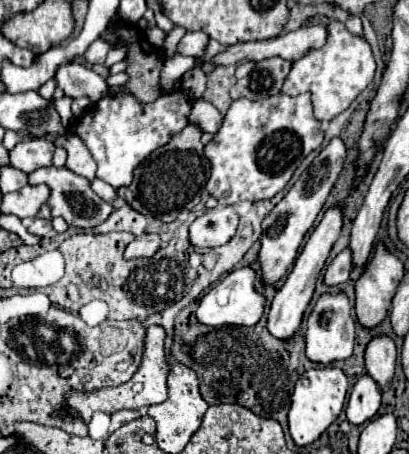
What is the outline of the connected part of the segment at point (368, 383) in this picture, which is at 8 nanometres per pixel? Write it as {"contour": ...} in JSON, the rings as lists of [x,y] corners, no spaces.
{"contour":[[[368,374],[360,376],[348,398],[348,408],[346,408],[348,422],[360,426],[372,420],[380,408],[380,398],[382,396],[376,382]]]}

